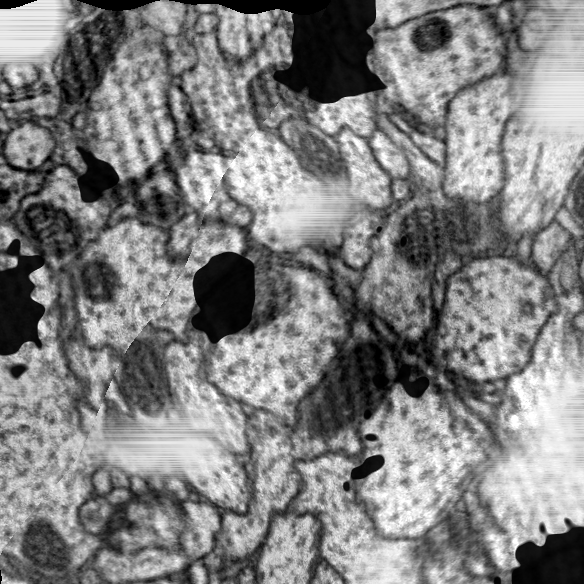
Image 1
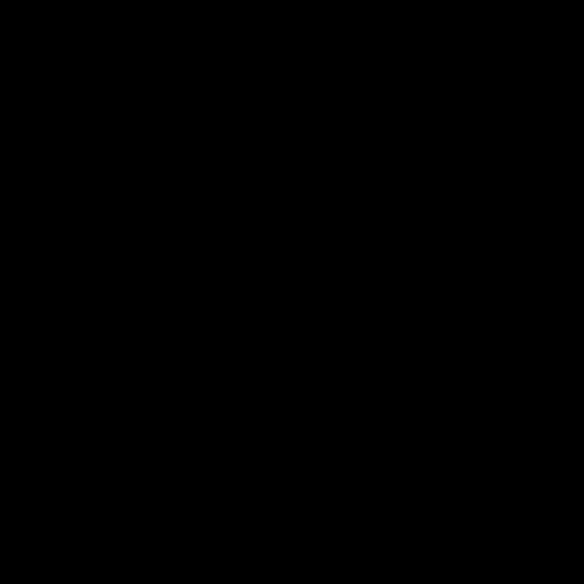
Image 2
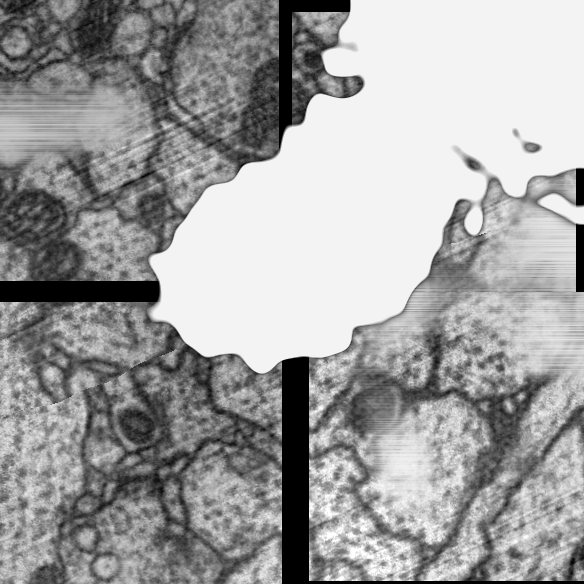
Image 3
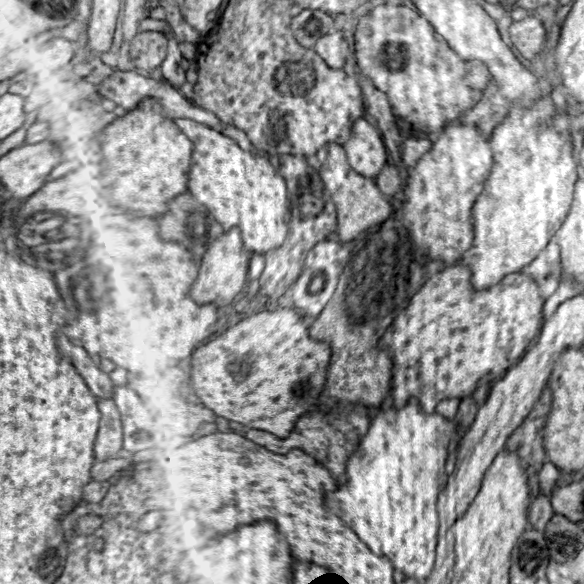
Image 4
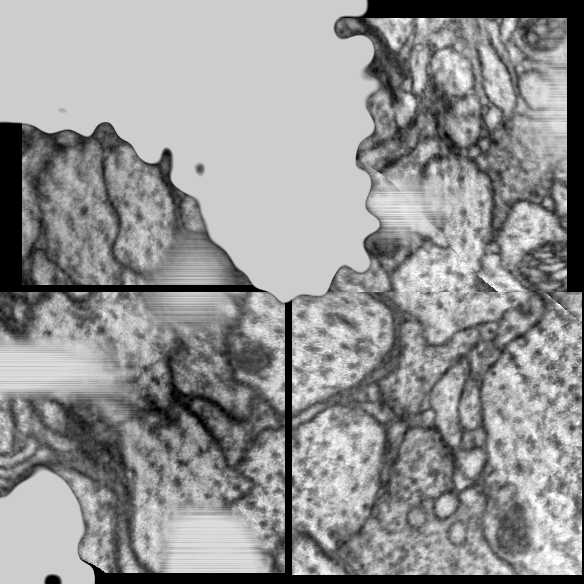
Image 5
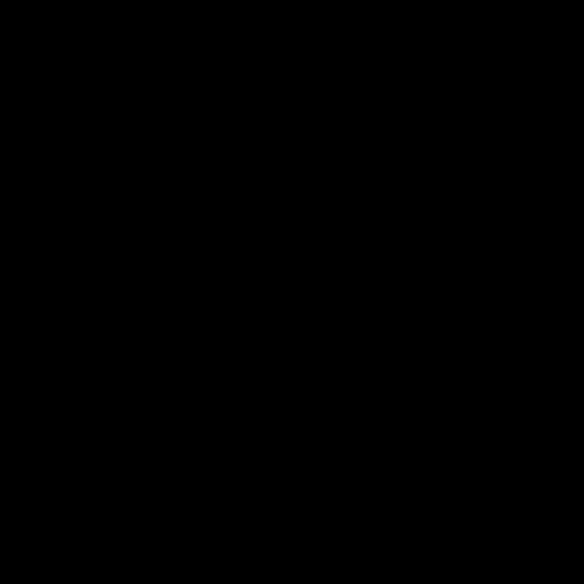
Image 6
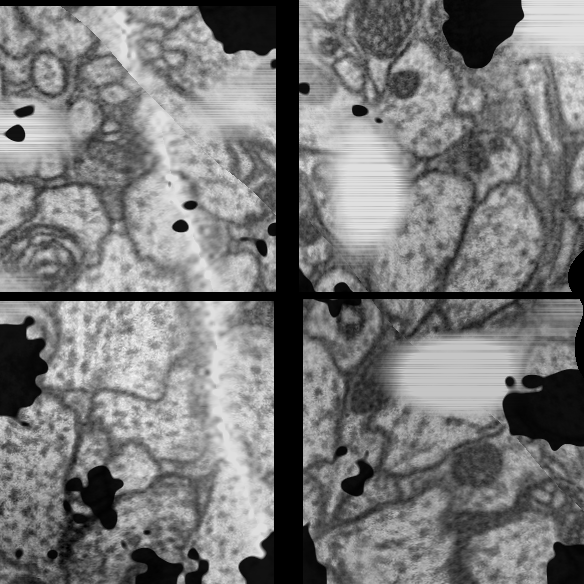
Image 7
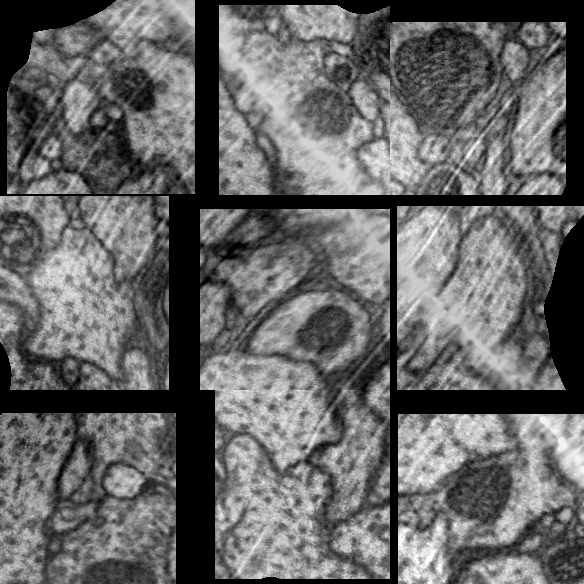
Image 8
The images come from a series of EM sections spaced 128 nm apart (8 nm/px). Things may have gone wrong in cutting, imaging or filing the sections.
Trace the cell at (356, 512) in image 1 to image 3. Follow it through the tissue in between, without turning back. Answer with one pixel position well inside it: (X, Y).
(236, 499)

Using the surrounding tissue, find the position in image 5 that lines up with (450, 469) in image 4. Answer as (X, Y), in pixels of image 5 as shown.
(110, 452)

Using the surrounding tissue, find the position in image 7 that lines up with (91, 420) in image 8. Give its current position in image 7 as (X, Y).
(97, 425)

